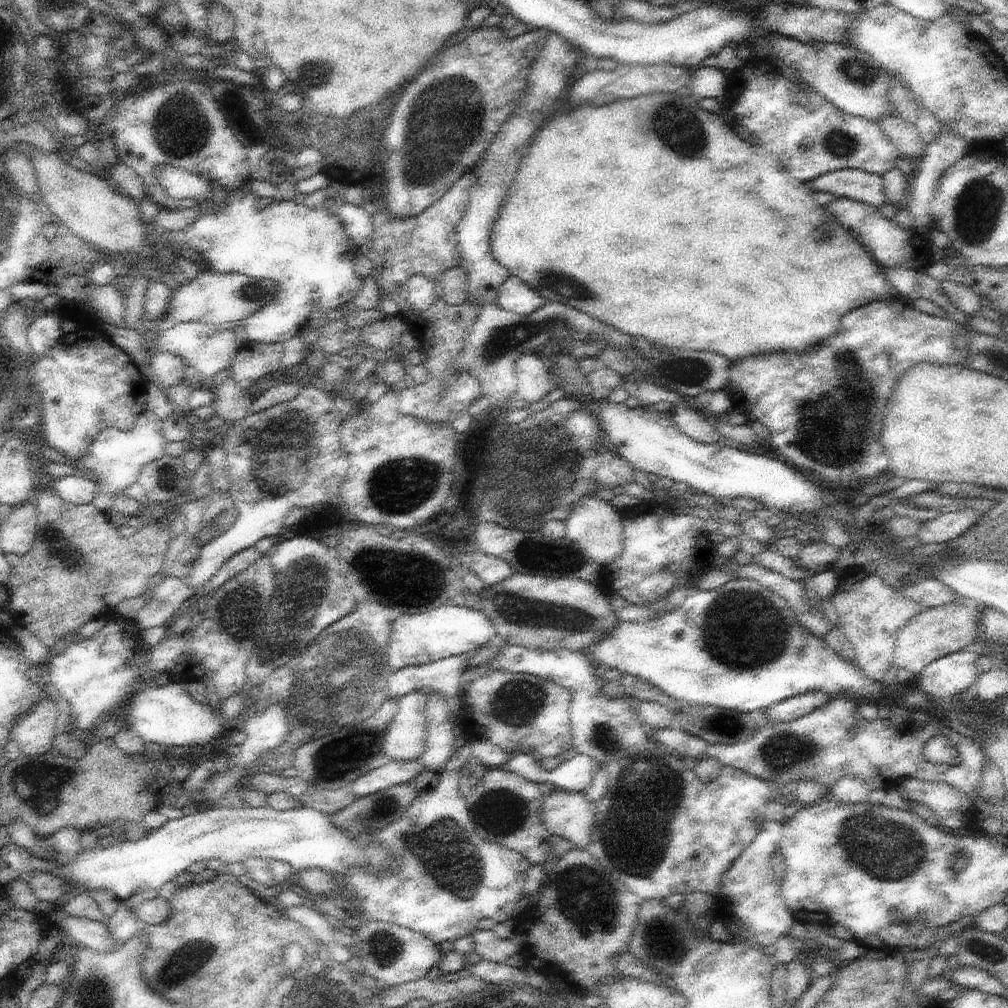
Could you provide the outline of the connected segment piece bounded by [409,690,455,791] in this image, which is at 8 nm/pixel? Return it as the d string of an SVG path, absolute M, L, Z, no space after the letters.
M428 692L426 709L428 720L428 740L426 752L418 758L417 762L424 764L420 776L409 782L418 790L434 790L441 781L441 772L444 772L446 762L454 752L455 724L450 720L449 698L440 692Z

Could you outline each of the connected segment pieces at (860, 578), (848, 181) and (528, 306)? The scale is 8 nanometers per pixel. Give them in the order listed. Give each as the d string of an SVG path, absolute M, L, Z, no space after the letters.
M853 569L837 570L840 574L832 604L838 614L840 625L854 646L857 665L874 682L882 682L886 672L893 666L898 633L924 606L908 600L898 589L893 589L880 577L866 573L858 574Z
M838 169L813 180L814 191L830 192L837 197L850 198L868 206L887 203L883 178L858 169Z
M510 275L510 278L502 284L500 294L498 294L498 304L501 309L522 316L528 316L540 310L540 307L547 303L548 300L539 292L532 290L528 284L514 275Z

